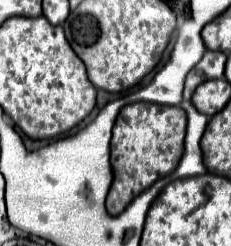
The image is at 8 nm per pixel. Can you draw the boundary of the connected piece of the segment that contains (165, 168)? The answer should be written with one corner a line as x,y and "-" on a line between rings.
135,102
127,104
119,112
111,140
111,164
115,176
107,196
107,212
111,216
121,214
135,196
139,196
155,180
171,174
177,168
183,156
185,128
187,128
187,114
179,106

